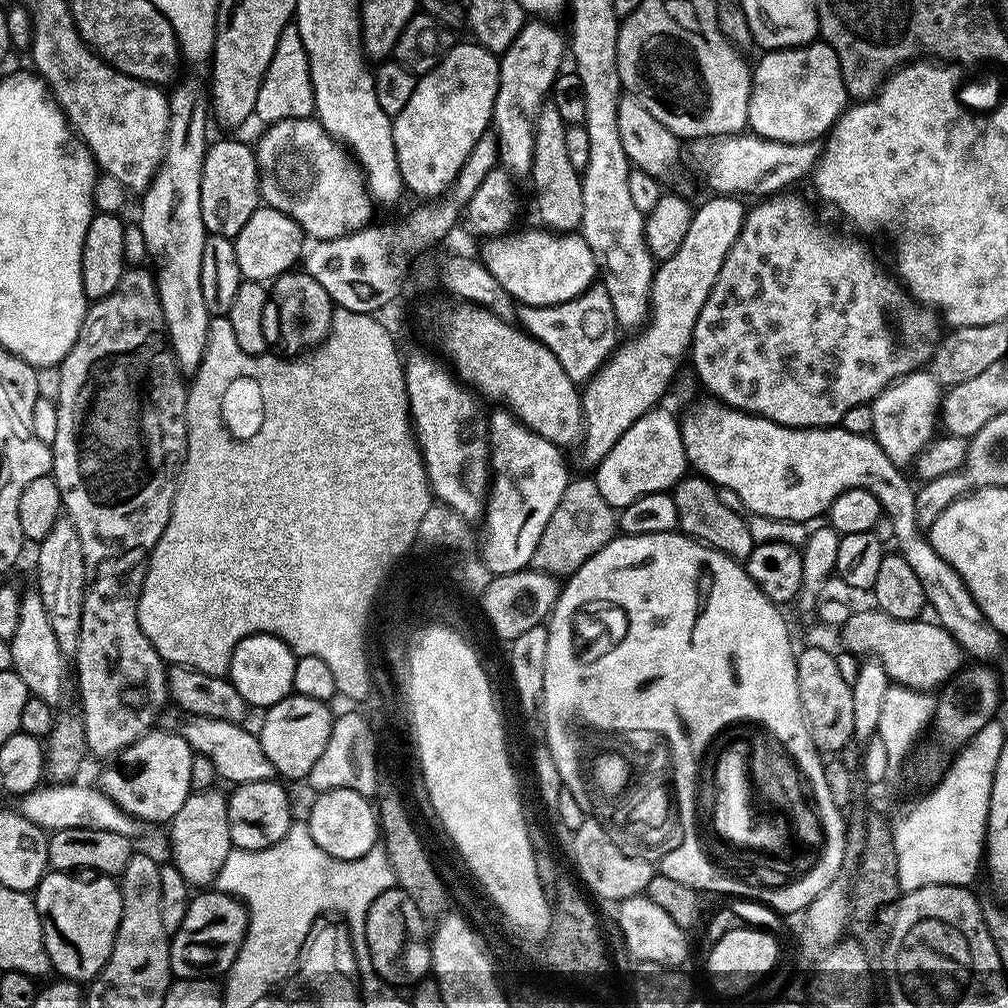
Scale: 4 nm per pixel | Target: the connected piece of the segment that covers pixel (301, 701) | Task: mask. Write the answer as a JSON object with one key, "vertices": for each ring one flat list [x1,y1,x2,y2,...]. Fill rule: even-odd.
{"vertices":[[293,694,263,713,264,721,258,727,258,735,262,750,266,750,266,758,270,758,270,766,274,766,277,777,285,781,303,781,310,770,314,770,314,762,318,762,322,750,326,750,326,742,330,742,334,712,328,707,323,700]]}

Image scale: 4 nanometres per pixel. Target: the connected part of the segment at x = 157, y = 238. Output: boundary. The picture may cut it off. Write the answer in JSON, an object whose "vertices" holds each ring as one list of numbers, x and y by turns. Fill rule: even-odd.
{"vertices":[[184,84,176,88,168,96,170,110,170,126,164,147,164,157,160,169,154,174,150,186,142,193,144,200,140,204,138,223,142,234,146,238,148,260,154,269,156,289,160,305,164,311,164,321,168,327,168,342,172,345,172,356,181,373,195,374,200,368,204,357,204,347,208,345,208,321,206,302,202,302,202,250,206,233,202,222,202,166,204,156,208,153,210,135,208,136,208,120,210,124,209,99,206,92,196,84]]}

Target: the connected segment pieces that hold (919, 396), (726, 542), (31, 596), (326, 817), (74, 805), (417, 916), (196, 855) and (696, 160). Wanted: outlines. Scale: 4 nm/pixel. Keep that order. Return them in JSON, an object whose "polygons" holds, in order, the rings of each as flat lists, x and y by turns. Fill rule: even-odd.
{"polygons":[[[917,370,896,380,879,392,872,401,874,426,871,435,895,464,911,465,920,455,924,445,932,440,938,428,938,409,942,399,942,386,931,371]],[[688,474,671,489,671,493,678,512,678,528,683,535,725,552,732,560,747,561,754,547,748,521,722,502,719,491,709,481,699,474]],[[36,590,25,591,20,598,20,617,18,630,10,642,12,650,11,671,26,682,31,695,42,698,42,702,53,706,64,696,64,679,69,679,70,664,58,648,57,639,54,638,54,626,51,625,49,609,43,604,40,593]],[[339,788,319,793,315,797,312,809,308,812,306,823,310,830,310,838,326,854,339,860,357,860,366,855,378,844,378,812,369,797,358,794,354,790]],[[81,782,53,783,53,788,41,786,19,797,18,810,27,820,34,822,38,827,49,833,58,830,74,830,85,828,86,830,114,830,116,834,122,834,129,838,137,838,146,829,145,821,137,816,131,816,126,810,122,810,99,787,91,788]],[[398,886,378,894,366,914,366,942,370,946,367,959,372,962,372,968,385,980,385,985,408,984,415,986,429,975,432,966,432,946,430,943,430,928,427,928,426,918,414,906,414,902]],[[208,788,205,792,195,790,189,792,186,802,182,802,182,810,174,814,170,821,172,828,172,856,170,863,186,878,190,886,215,885,218,870,222,870,222,862,233,850,230,838,230,818,228,817,228,797,216,788]],[[737,134,735,136,703,136,700,140,691,141,686,148,686,160,692,163,692,168,709,184,716,194,740,194,736,192,749,192,752,198,767,198,773,194,783,193,792,184,792,180,800,180,809,175,820,161,819,143,787,144,774,142,761,136,751,134]]]}

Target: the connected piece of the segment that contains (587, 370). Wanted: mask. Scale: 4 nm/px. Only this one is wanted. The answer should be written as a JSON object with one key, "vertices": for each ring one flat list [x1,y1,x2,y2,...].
{"vertices":[[602,282,591,284,585,292,570,298,570,302,550,306,520,304,516,320,524,332,549,348,577,386,592,379,618,344,614,302,610,302,610,294]]}

